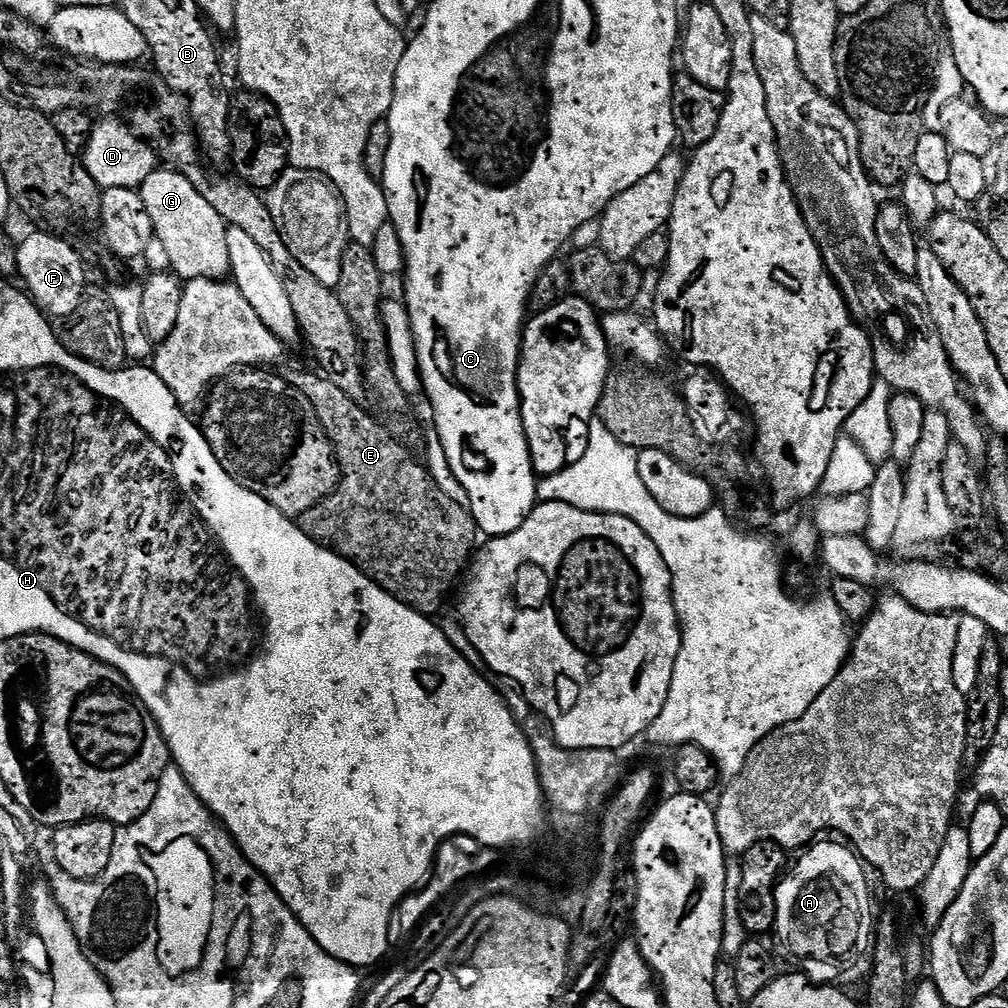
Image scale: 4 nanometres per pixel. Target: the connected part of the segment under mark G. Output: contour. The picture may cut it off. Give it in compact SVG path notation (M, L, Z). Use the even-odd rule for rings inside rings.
M157 170L146 178L138 191L146 206L146 214L150 214L150 222L154 236L162 240L170 258L170 269L181 281L189 280L224 280L231 273L230 254L226 248L226 234L229 225L198 194L181 172L175 170Z

